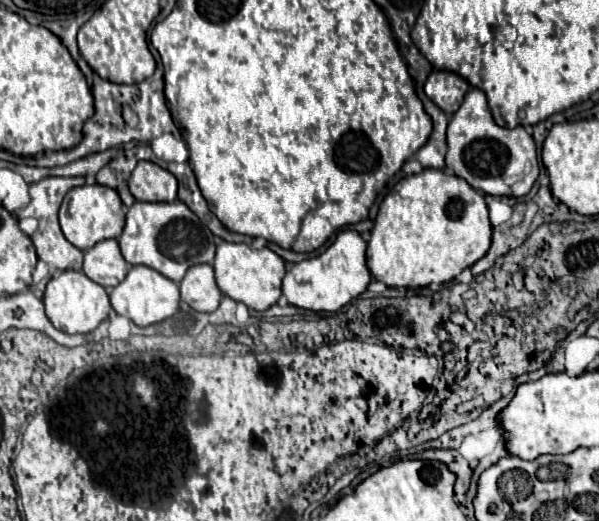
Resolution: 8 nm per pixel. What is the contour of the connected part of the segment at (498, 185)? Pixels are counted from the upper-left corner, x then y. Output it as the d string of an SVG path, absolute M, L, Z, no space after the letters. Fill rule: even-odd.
M479 88L469 90L461 108L449 120L445 166L455 176L465 178L475 190L481 190L483 194L491 194L491 196L515 196L515 198L525 196L539 176L537 148L533 138L527 134L523 126L517 126L513 130L497 126L491 118L487 98ZM527 162L531 162L531 176L525 176L523 184L507 186L505 178L521 176Z

